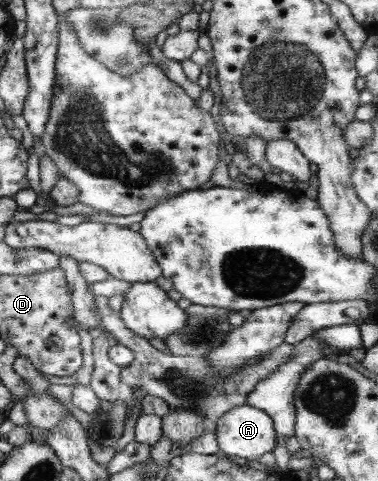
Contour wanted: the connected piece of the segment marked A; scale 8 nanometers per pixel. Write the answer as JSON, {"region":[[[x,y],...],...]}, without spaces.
{"region":[[[244,404],[232,407],[218,419],[215,435],[221,452],[246,460],[258,460],[260,456],[275,449],[277,431],[269,413],[262,412],[262,409],[254,408],[253,405]]]}

